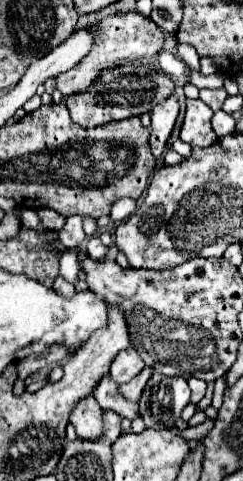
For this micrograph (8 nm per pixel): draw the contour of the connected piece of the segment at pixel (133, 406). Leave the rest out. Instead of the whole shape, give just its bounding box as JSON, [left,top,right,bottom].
[92,377,138,419]

